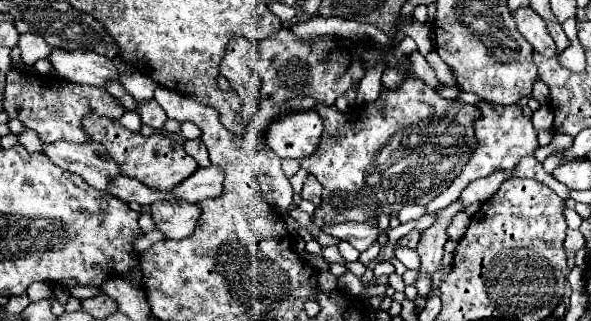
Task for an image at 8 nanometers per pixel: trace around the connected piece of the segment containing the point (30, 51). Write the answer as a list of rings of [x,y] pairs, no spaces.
[[[22,34],[18,40],[18,48],[20,48],[22,64],[34,64],[36,60],[42,60],[42,58],[48,60],[52,54],[52,46],[46,44],[44,38],[36,34]]]

